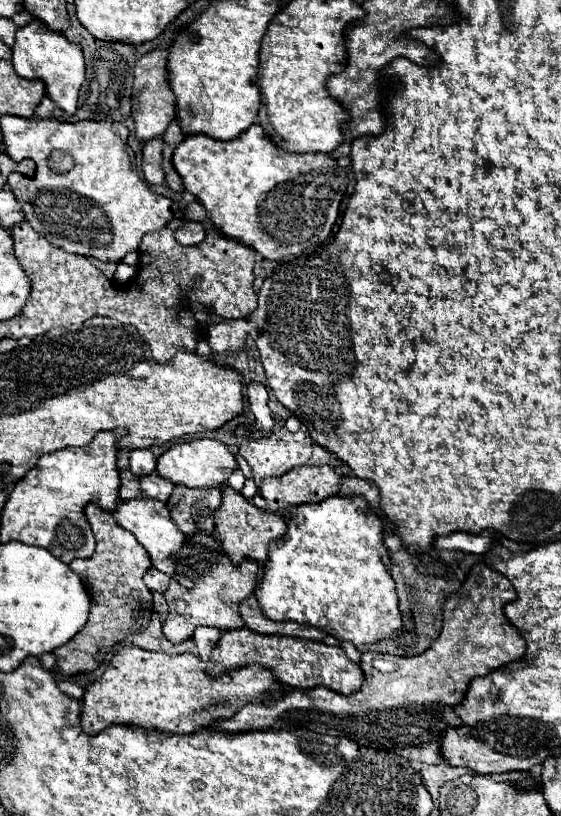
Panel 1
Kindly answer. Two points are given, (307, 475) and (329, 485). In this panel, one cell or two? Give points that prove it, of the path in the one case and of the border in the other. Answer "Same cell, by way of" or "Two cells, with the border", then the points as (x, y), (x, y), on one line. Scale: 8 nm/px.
Same cell, by way of (314, 481)

